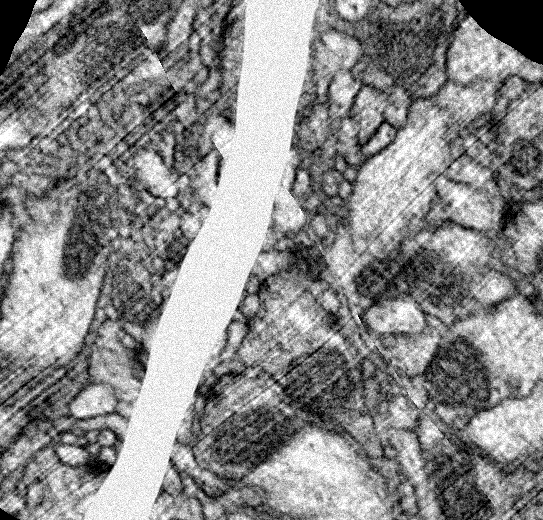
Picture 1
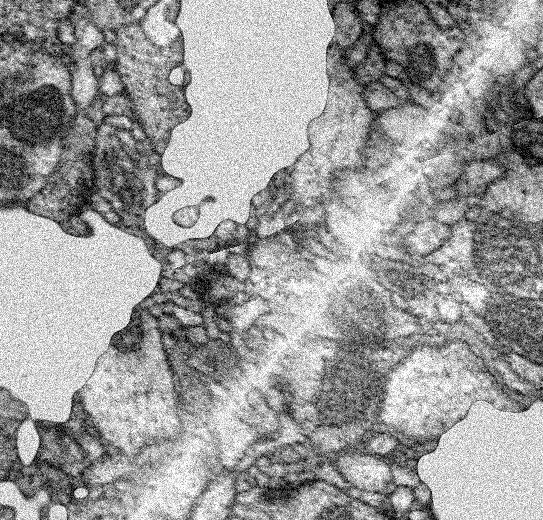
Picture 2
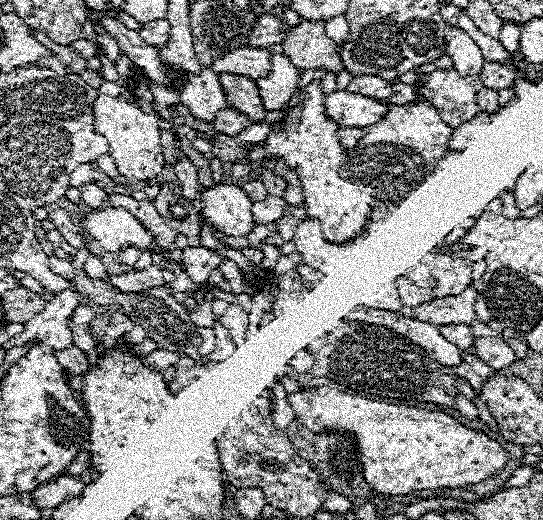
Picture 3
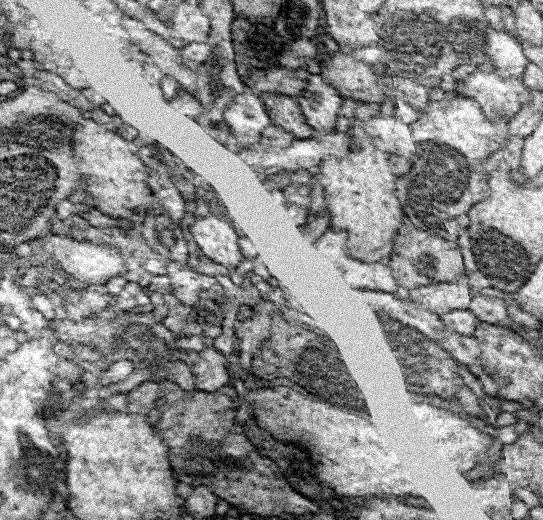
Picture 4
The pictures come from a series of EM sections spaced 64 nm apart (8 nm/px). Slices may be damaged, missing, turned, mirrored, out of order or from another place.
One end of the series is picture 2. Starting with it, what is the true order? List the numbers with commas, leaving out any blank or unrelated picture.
2, 1, 3, 4

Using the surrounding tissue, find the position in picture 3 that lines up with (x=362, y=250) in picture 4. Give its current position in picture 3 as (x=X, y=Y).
(x=336, y=242)

